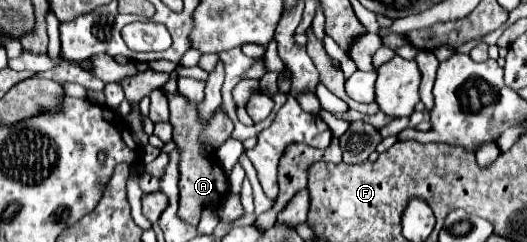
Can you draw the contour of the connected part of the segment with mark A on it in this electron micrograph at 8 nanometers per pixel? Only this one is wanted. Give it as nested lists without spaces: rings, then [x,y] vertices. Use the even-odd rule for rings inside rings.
[[[178,91],[176,93],[166,93],[166,97],[168,97],[168,103],[170,103],[170,123],[174,125],[174,143],[176,143],[178,151],[180,151],[180,163],[178,163],[178,169],[180,169],[180,181],[178,181],[178,187],[180,187],[180,207],[178,207],[178,217],[184,223],[188,223],[188,225],[198,225],[202,211],[208,209],[208,207],[222,205],[222,201],[230,193],[228,177],[226,177],[226,173],[224,173],[224,169],[218,163],[214,153],[232,135],[234,123],[224,113],[222,105],[204,123],[198,117],[198,105],[200,103],[190,103]],[[200,145],[204,145],[210,151],[210,155],[202,153]]]

